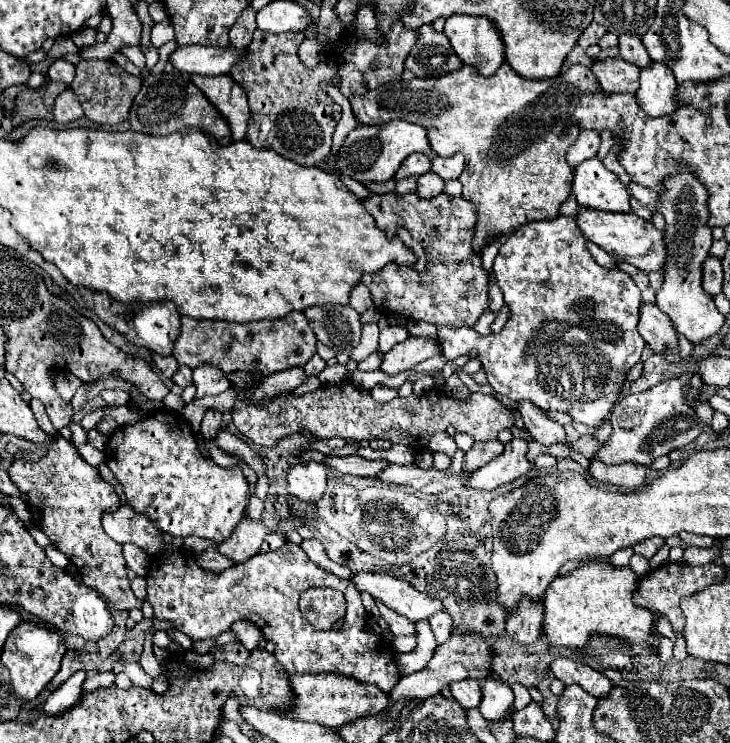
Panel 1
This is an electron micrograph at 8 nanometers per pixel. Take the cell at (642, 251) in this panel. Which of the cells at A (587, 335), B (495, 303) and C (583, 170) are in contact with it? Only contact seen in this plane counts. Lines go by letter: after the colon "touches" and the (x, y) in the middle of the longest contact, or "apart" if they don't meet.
A: touches (580, 228)
B: apart
C: touches (603, 210)

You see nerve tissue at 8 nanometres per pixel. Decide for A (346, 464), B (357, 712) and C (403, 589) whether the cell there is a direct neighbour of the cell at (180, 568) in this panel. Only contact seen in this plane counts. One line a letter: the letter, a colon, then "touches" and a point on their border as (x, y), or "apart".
A: apart
B: touches (343, 676)
C: touches (355, 585)

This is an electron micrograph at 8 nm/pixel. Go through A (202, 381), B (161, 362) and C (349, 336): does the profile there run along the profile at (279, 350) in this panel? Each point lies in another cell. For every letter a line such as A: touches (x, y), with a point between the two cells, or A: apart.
A: touches (212, 365)
B: touches (176, 360)
C: touches (310, 326)

